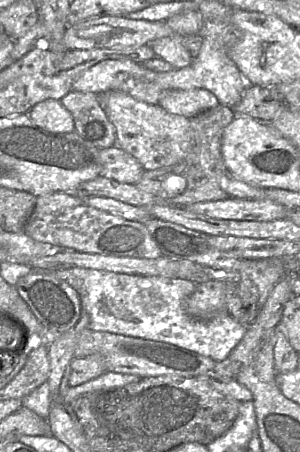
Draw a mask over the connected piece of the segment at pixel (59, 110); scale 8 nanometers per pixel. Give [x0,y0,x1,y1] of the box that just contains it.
[28,100,75,133]

